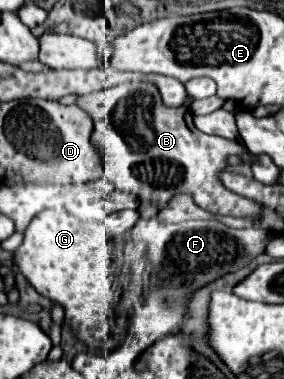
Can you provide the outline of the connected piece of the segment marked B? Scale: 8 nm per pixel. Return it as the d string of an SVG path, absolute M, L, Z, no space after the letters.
M147 80L123 82L123 84L117 84L115 88L79 96L75 104L79 108L83 108L95 122L93 144L101 150L103 160L105 160L107 178L115 184L117 190L129 190L141 202L153 200L159 206L159 210L167 206L171 196L175 196L179 192L189 192L193 196L195 204L211 214L223 214L223 216L235 216L235 218L255 218L259 214L261 206L257 202L247 200L247 198L227 190L217 178L217 172L225 170L225 166L227 166L225 158L229 154L241 154L243 148L233 140L209 136L209 134L197 130L189 110L165 106L155 84L151 84Z

